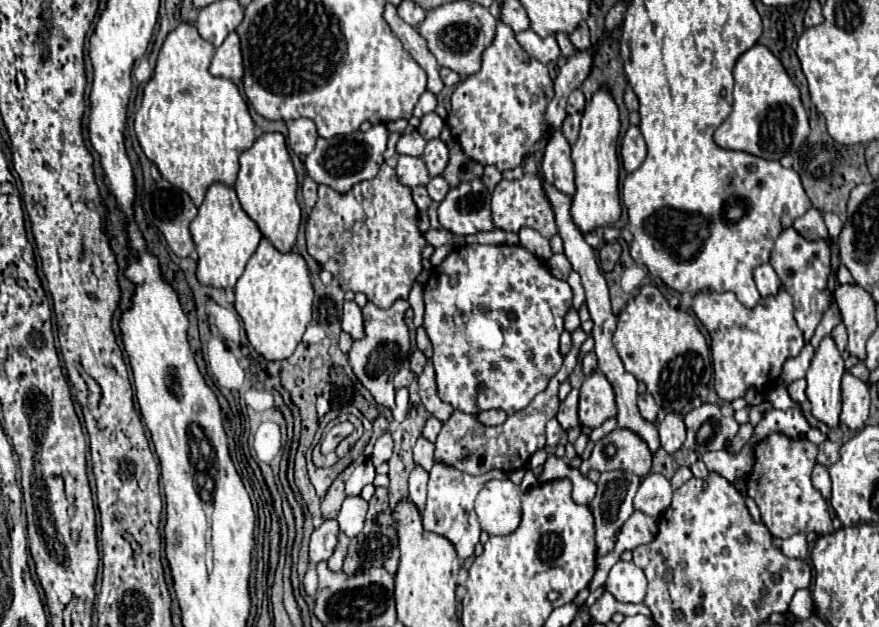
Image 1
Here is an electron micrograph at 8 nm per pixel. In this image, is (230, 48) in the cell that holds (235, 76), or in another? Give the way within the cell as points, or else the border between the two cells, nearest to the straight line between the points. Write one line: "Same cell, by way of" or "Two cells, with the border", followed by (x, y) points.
Same cell, by way of (232, 62)

